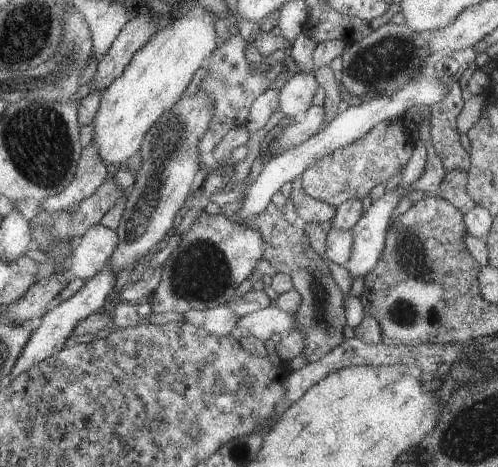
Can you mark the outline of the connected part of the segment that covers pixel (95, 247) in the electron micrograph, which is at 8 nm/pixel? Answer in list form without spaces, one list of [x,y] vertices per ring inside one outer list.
[[[95,225],[72,246],[68,273],[72,277],[87,281],[110,263],[117,249],[119,238],[116,230]]]

